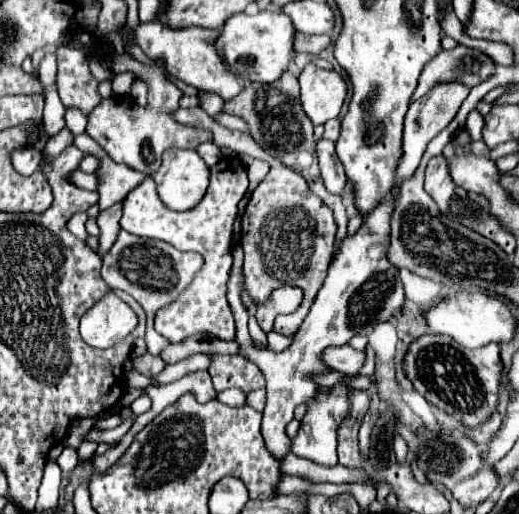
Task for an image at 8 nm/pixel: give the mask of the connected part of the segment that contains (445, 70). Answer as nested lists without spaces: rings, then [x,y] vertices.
[[[456,46],[452,50],[440,50],[422,70],[418,88],[412,94],[412,102],[422,98],[440,82],[460,82],[468,88],[484,82],[494,70],[494,62],[472,48]]]

